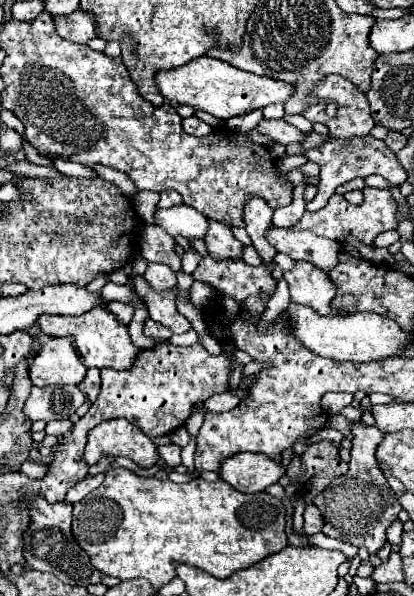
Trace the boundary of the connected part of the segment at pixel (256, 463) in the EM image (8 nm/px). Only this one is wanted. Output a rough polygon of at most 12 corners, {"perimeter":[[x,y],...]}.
{"perimeter":[[262,453],[232,455],[220,477],[242,493],[260,493],[286,469]]}

